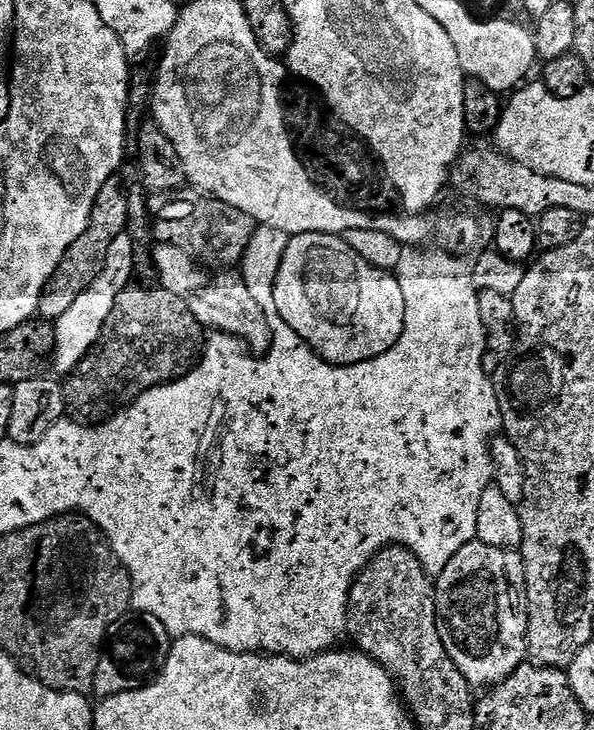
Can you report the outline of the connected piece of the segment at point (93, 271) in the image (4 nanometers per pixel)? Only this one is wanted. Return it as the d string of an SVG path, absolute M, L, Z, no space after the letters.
M113 178L98 190L98 198L92 213L88 219L88 229L81 236L75 237L67 245L68 253L60 264L60 269L52 276L52 281L43 285L40 294L40 306L38 316L41 321L54 322L78 302L78 294L82 294L91 284L96 281L100 269L104 266L104 260L108 257L108 247L114 242L114 238L125 235L124 228L130 223L128 214L128 194L125 181L120 178Z

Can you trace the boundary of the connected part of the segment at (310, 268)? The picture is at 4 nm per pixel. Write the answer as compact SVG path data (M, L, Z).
M307 232L289 239L274 281L271 304L278 306L278 314L286 326L297 332L323 360L339 365L366 362L386 354L400 341L408 319L402 286L398 286L395 275L363 260L342 243L339 235L322 232Z

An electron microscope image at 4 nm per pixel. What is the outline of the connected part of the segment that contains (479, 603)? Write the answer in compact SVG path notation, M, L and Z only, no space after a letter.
M480 540L462 546L446 570L435 577L436 625L446 654L473 689L488 690L518 671L528 656L528 595L524 592L524 560L519 551L486 546Z

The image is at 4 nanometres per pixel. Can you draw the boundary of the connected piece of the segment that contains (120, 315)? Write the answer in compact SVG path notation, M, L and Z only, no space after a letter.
M129 283L127 288L120 291L114 302L114 310L110 310L110 318L106 318L100 341L88 351L86 358L82 358L70 377L65 379L68 381L63 381L64 403L71 411L73 408L77 412L73 413L81 421L103 422L108 417L115 416L146 390L186 375L202 355L206 332L194 318L194 314L190 314L187 299L159 286L147 288L144 284L136 283Z

